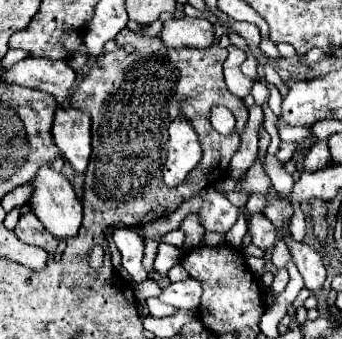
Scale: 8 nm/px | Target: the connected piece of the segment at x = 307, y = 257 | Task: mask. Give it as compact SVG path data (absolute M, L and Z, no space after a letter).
M283 229L283 241L289 247L293 261L299 269L299 273L305 279L305 287L311 289L313 293L321 289L323 281L325 281L325 263L323 263L323 255L317 253L313 247L305 245L305 243L297 243L293 241L291 233Z

